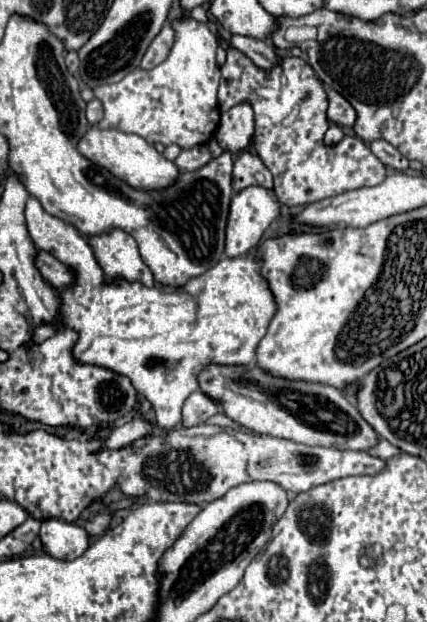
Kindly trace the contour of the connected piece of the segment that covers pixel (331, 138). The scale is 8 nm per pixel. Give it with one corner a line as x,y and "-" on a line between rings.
331,123
331,125
329,125
329,131
327,131
325,137
323,137
323,143
325,143
325,145
335,145
335,143
339,143
339,141
343,139
343,135
345,135
343,129
337,127
335,123

